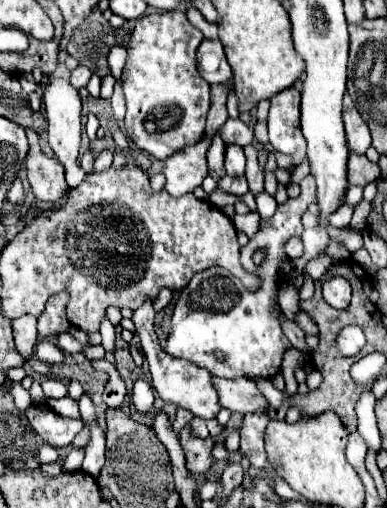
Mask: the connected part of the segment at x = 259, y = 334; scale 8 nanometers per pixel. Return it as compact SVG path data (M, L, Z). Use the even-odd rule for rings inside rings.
M311 174L305 176L299 186L301 194L297 198L287 200L285 204L279 204L271 218L261 218L257 234L249 240L247 246L241 248L241 256L253 256L253 248L267 246L267 260L263 262L263 266L255 268L255 274L261 278L261 290L255 294L247 292L243 284L223 268L207 268L195 274L191 282L185 286L173 310L171 334L165 352L169 352L175 358L189 360L209 370L211 374L223 378L237 378L245 374L273 378L281 370L283 354L291 348L291 342L281 330L281 316L275 306L281 282L279 266L287 258L287 240L291 236L301 236L303 232L301 216L307 212L311 204L317 202L317 186ZM215 350L225 352L227 360L215 360Z

